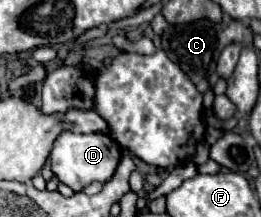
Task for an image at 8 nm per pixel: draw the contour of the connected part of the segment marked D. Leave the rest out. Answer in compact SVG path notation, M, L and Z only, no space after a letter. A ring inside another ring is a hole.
M61 133L57 137L53 151L51 151L51 169L59 177L61 183L69 185L73 191L81 191L83 187L91 185L93 181L107 183L117 165L121 161L121 147L105 133L89 133L89 135L77 135L77 133Z

